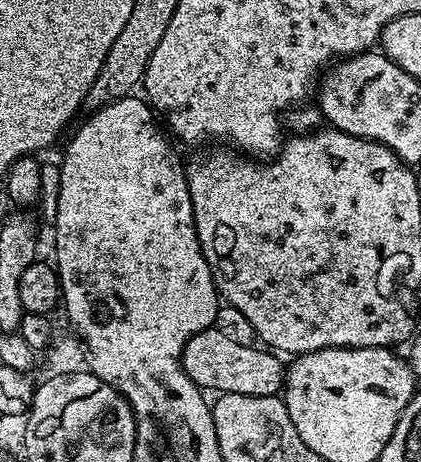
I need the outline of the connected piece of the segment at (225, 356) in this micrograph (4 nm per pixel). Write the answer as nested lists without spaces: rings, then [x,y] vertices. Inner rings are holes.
[[[211,326],[191,337],[183,349],[183,370],[200,389],[216,394],[276,396],[283,391],[286,366],[273,351],[246,346]]]

